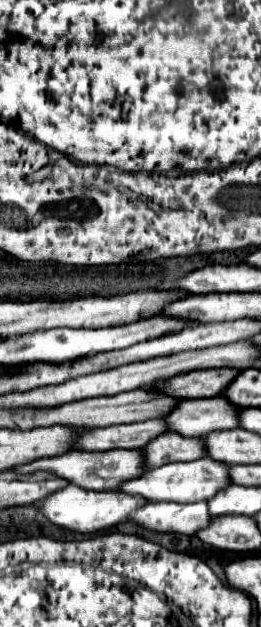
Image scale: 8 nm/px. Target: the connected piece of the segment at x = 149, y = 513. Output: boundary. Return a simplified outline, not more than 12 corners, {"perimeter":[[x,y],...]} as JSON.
{"perimeter":[[147,503],[131,517],[143,529],[195,535],[213,521],[201,503]]}

